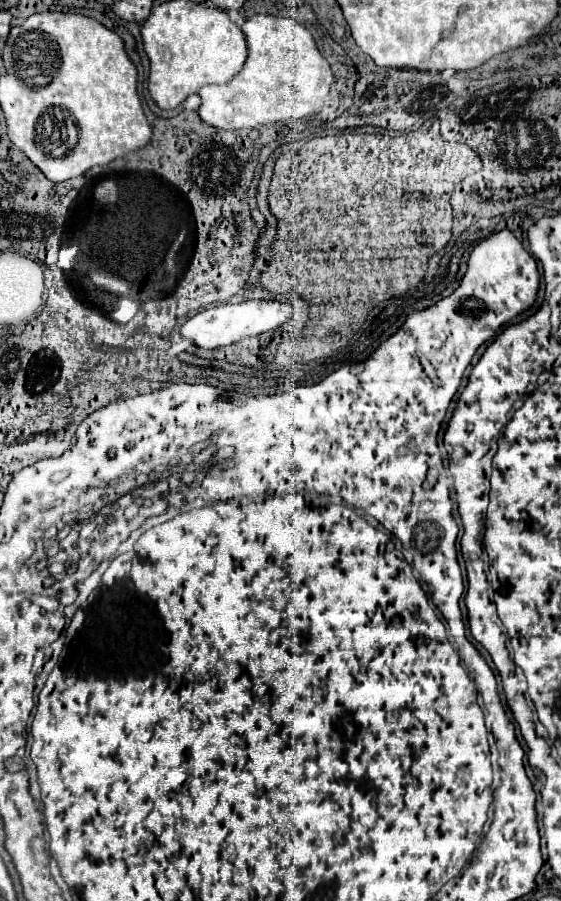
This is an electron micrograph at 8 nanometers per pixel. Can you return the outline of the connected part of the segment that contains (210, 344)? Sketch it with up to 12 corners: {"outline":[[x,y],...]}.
{"outline":[[242,301],[190,317],[180,335],[218,349],[280,327],[298,303]]}

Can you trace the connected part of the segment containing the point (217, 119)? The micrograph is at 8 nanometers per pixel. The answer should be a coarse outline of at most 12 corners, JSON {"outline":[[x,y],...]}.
{"outline":[[254,15],[246,63],[198,91],[200,119],[254,129],[304,119],[334,75],[308,29]]}

